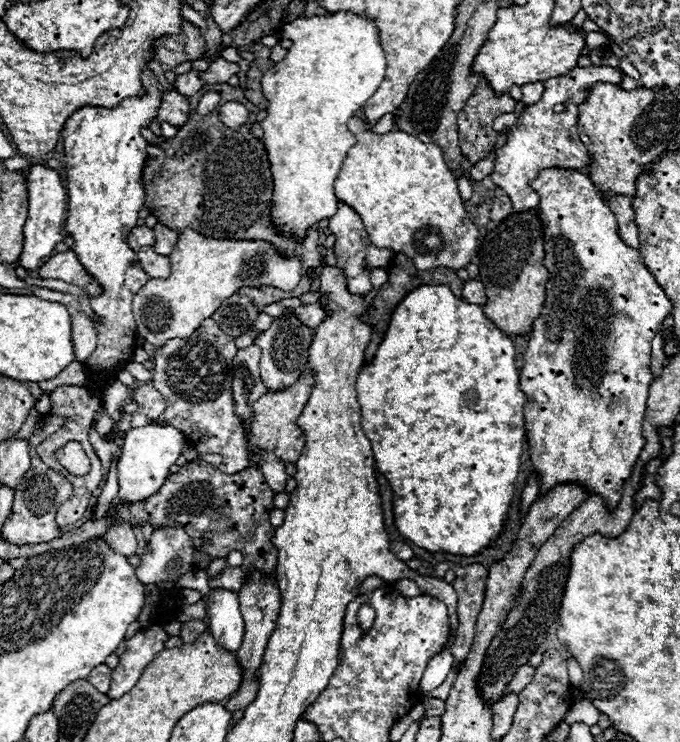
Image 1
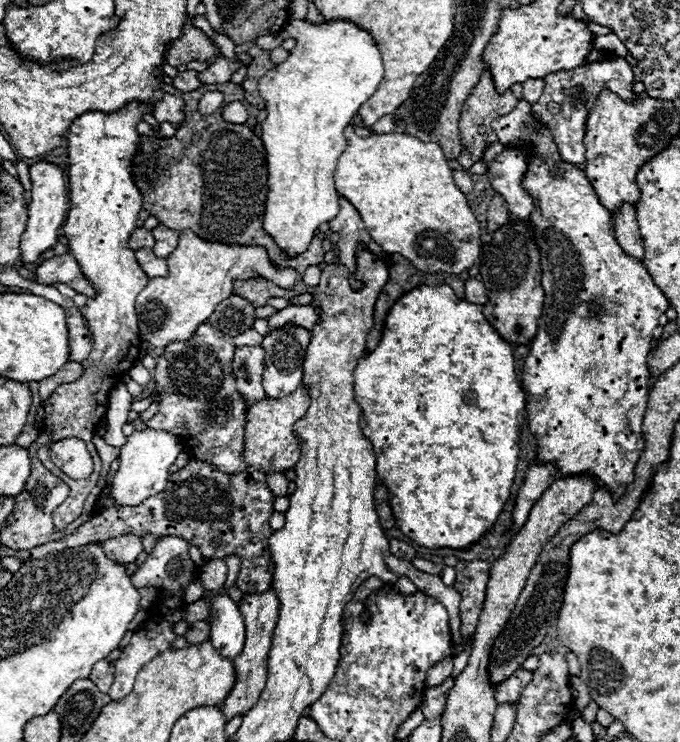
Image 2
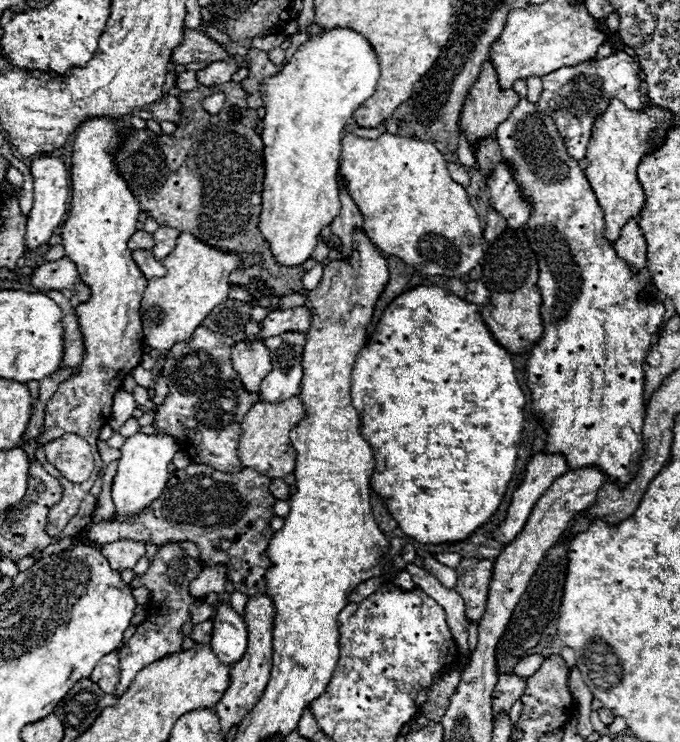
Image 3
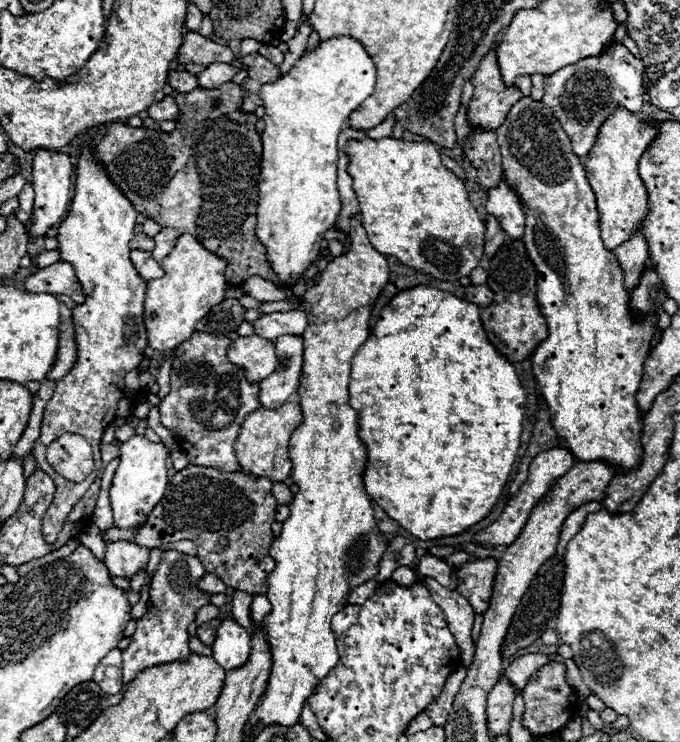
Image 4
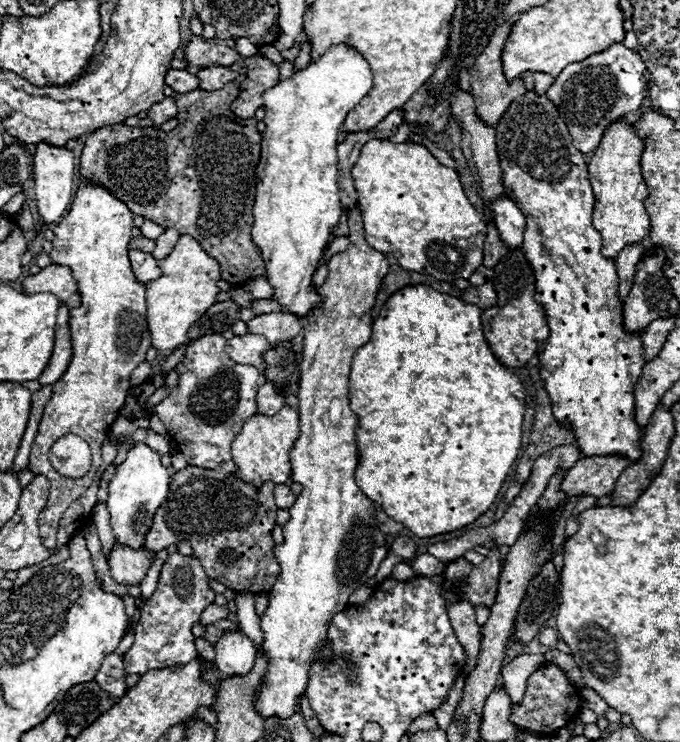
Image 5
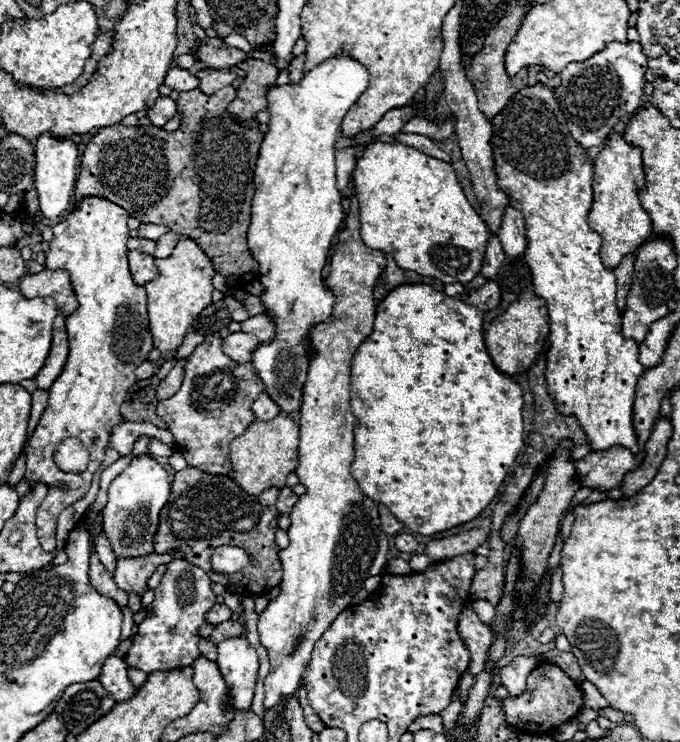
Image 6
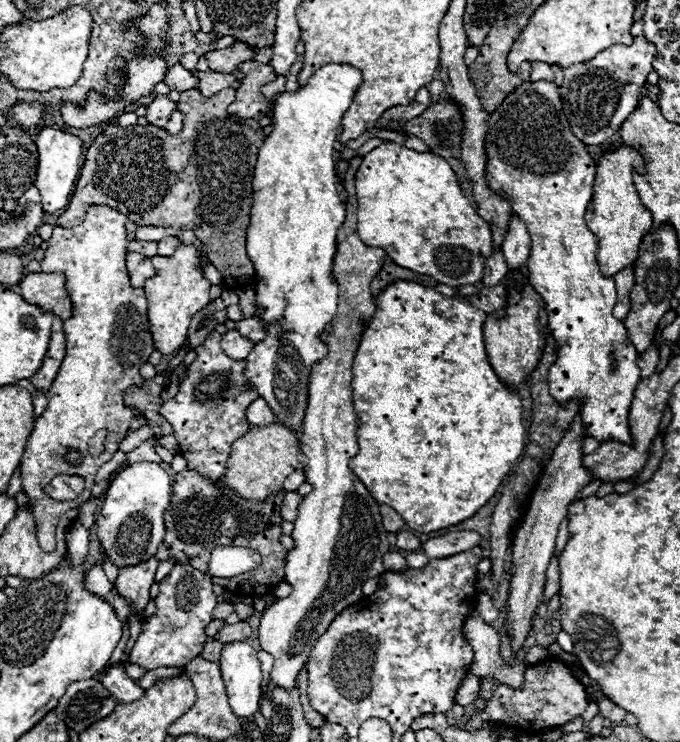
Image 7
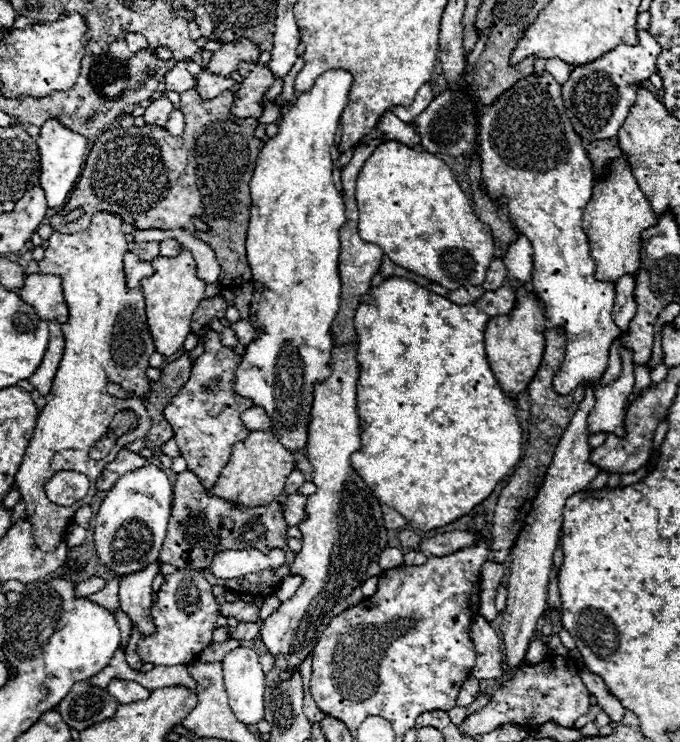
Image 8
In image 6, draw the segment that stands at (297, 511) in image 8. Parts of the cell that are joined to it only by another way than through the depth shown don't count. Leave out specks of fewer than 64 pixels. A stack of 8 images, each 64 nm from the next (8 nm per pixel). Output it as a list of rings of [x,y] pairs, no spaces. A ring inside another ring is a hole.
[[[288,486],[280,488],[280,494],[278,494],[278,502],[276,502],[276,508],[282,512],[282,514],[290,514],[290,510],[294,508],[298,496],[292,494],[292,490]]]

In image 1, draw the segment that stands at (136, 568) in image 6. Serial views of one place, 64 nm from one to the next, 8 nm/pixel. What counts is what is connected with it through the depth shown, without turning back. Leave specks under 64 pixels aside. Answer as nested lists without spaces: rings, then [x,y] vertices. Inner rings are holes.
[[[128,522],[110,524],[104,538],[108,540],[108,546],[110,546],[114,552],[122,552],[124,556],[132,556],[132,554],[136,554],[136,550],[138,550],[136,536],[134,536],[132,526],[130,526]]]

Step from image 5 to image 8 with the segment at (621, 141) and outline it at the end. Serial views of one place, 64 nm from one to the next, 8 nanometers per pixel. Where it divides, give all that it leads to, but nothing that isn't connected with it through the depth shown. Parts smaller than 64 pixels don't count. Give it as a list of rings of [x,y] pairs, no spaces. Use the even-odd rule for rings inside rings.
[[[626,156],[614,158],[604,176],[596,180],[592,200],[584,210],[584,232],[592,238],[592,258],[596,260],[598,280],[616,280],[624,274],[636,276],[640,266],[640,238],[642,232],[656,226],[656,214],[652,212],[648,200],[640,192]]]

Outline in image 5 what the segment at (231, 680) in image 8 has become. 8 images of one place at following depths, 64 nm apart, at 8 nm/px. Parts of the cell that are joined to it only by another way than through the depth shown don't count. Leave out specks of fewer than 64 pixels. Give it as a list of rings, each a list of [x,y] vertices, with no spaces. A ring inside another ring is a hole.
[[[226,630],[224,636],[214,644],[216,666],[222,676],[242,676],[254,666],[256,648],[252,640],[240,630]]]

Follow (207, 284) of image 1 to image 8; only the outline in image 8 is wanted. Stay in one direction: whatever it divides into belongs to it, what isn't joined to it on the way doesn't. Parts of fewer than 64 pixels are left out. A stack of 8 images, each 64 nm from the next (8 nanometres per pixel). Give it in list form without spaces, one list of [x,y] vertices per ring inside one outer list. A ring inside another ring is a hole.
[[[188,248],[180,250],[180,254],[174,258],[158,256],[156,260],[152,260],[152,266],[154,266],[154,276],[140,282],[140,288],[146,298],[148,326],[154,338],[156,352],[160,352],[162,356],[172,356],[182,350],[182,344],[190,334],[190,318],[194,310],[200,306],[200,300],[206,298],[204,294],[206,282],[198,278],[196,262]]]

